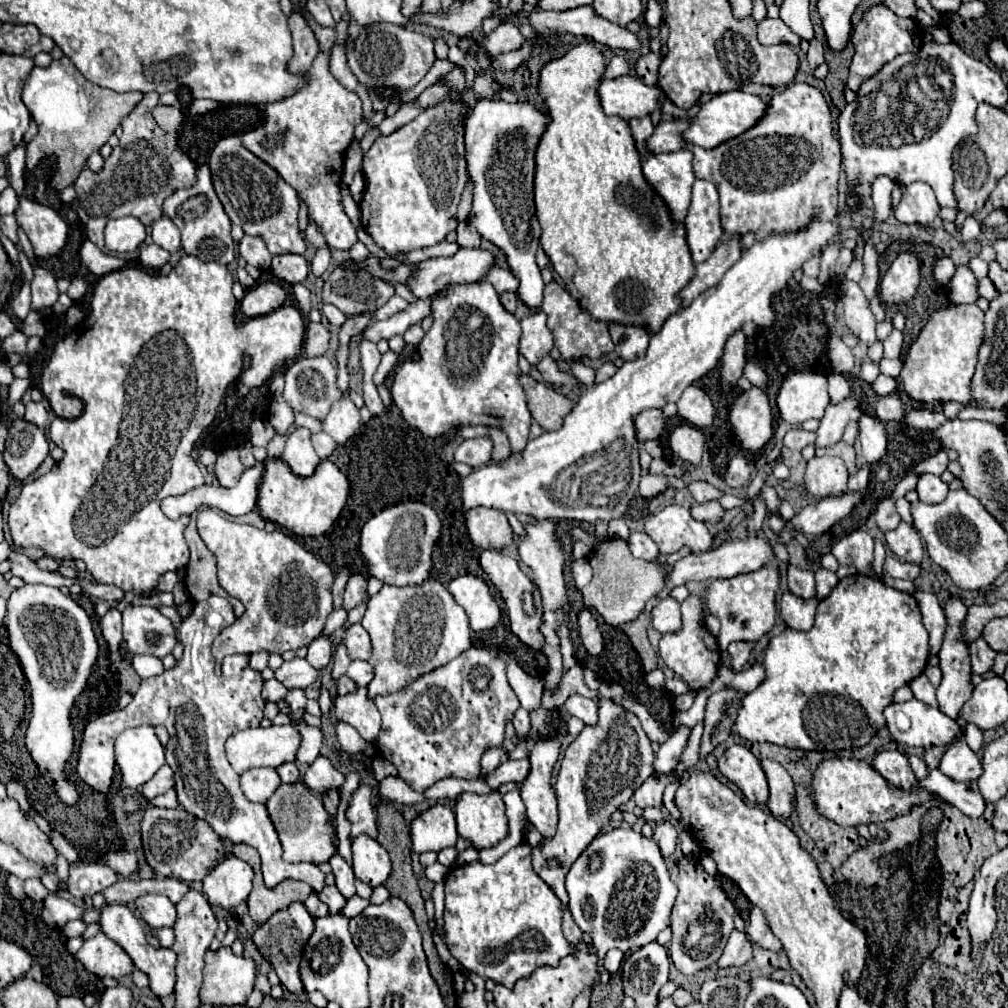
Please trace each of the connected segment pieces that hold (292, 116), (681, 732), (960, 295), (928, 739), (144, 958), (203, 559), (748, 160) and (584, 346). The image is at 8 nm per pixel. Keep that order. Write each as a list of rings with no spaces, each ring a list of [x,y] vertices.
[[[309,10],[305,18],[319,40],[319,54],[311,66],[311,80],[293,96],[267,104],[265,122],[249,132],[239,134],[243,146],[257,158],[267,162],[289,186],[299,194],[301,202],[309,204],[313,222],[321,228],[329,248],[349,250],[357,242],[357,232],[341,204],[341,176],[345,150],[353,140],[353,130],[363,118],[361,98],[343,88],[329,70],[331,48],[337,42],[337,30],[315,22]]]
[[[683,724],[669,736],[667,742],[661,744],[659,752],[657,752],[657,760],[655,760],[655,774],[663,774],[663,772],[671,772],[675,768],[675,764],[679,762],[681,754],[687,748],[691,736],[691,728],[685,728]]]
[[[957,266],[955,276],[947,285],[948,297],[954,304],[972,304],[977,301],[977,278],[967,266]]]
[[[909,700],[903,704],[895,704],[891,702],[885,708],[885,718],[887,718],[887,728],[891,732],[891,736],[905,746],[921,746],[921,748],[931,748],[931,746],[951,746],[957,740],[963,738],[963,730],[959,726],[957,720],[945,716],[939,708],[927,706],[925,702],[919,700]]]
[[[107,904],[103,910],[101,910],[101,930],[111,938],[115,940],[129,956],[131,960],[135,962],[135,966],[145,972],[149,976],[149,990],[163,998],[163,996],[169,996],[173,994],[173,988],[175,988],[175,960],[177,960],[177,954],[169,948],[153,948],[147,940],[145,940],[145,934],[143,934],[143,928],[139,926],[139,920],[133,916],[133,912],[125,906],[125,904]]]
[[[197,511],[190,515],[189,526],[185,530],[185,540],[191,550],[191,560],[187,564],[187,574],[185,574],[185,586],[189,596],[195,602],[207,600],[209,596],[217,594],[227,598],[233,604],[233,610],[237,618],[241,618],[245,612],[245,607],[239,600],[233,600],[217,580],[217,556],[205,554],[205,542],[201,540],[196,527]]]
[[[789,84],[769,100],[769,110],[757,126],[741,136],[705,150],[693,146],[693,172],[697,178],[717,186],[721,198],[721,224],[729,234],[753,234],[755,240],[765,236],[797,232],[809,220],[833,220],[837,216],[837,184],[841,174],[841,148],[833,130],[833,114],[821,90],[811,84]]]
[[[567,290],[565,312],[553,312],[553,324],[549,324],[549,328],[553,330],[555,346],[563,358],[599,358],[613,350],[607,324],[593,320]]]

